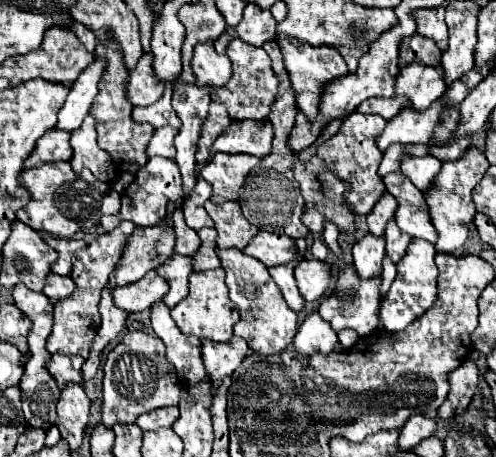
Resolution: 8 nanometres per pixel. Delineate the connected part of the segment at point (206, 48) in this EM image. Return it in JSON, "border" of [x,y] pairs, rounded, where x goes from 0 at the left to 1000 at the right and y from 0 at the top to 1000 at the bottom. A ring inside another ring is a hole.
{"border":[[[399,96],[391,105],[387,149],[399,188],[452,193],[468,166],[468,136],[456,118],[431,114],[431,96]]]}

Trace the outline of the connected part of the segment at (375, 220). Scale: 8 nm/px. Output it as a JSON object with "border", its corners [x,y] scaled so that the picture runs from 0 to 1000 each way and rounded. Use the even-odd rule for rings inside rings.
{"border":[[[778,420],[778,429],[770,429],[770,438],[762,438],[762,446],[754,451],[754,460],[742,468],[738,486],[742,486],[742,503],[754,516],[774,516],[774,499],[778,490],[794,477],[798,464],[798,438]]]}

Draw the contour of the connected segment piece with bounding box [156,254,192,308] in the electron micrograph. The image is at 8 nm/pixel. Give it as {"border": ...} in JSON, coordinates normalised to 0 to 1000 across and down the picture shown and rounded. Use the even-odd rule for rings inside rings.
{"border":[[[351,556],[335,578],[315,586],[323,604],[335,604],[343,635],[331,648],[331,665],[339,674],[351,674],[359,661],[367,661],[379,643],[379,604],[387,600],[387,565]]]}

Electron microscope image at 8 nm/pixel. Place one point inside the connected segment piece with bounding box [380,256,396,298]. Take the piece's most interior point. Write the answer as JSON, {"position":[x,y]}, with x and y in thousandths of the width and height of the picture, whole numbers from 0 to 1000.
{"position":[784,595]}

